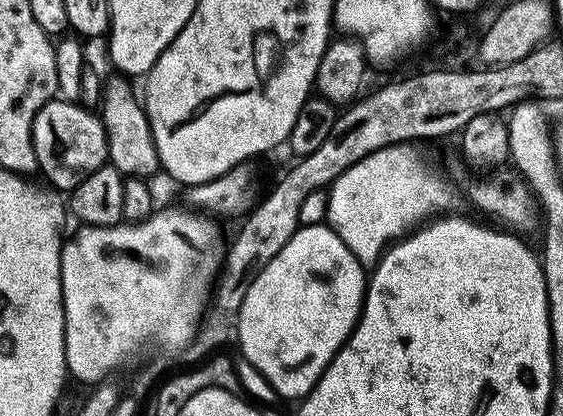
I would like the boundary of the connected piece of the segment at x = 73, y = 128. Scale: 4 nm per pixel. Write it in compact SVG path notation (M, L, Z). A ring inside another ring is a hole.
M55 98L47 102L36 114L32 126L32 146L38 159L37 171L43 172L55 189L72 190L88 178L88 174L95 172L97 168L103 167L107 163L108 153L106 151L106 131L101 119L91 109L81 103L70 103L61 98Z

